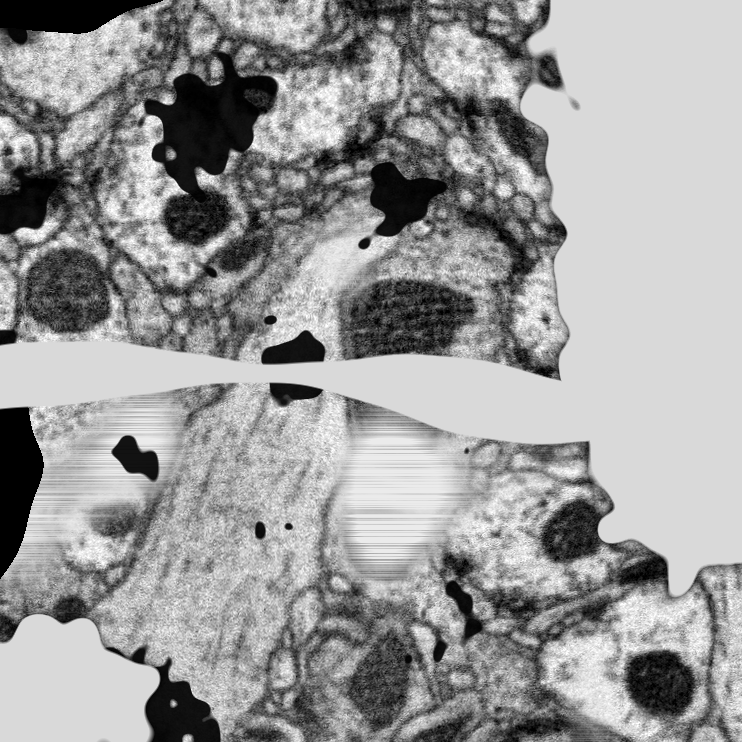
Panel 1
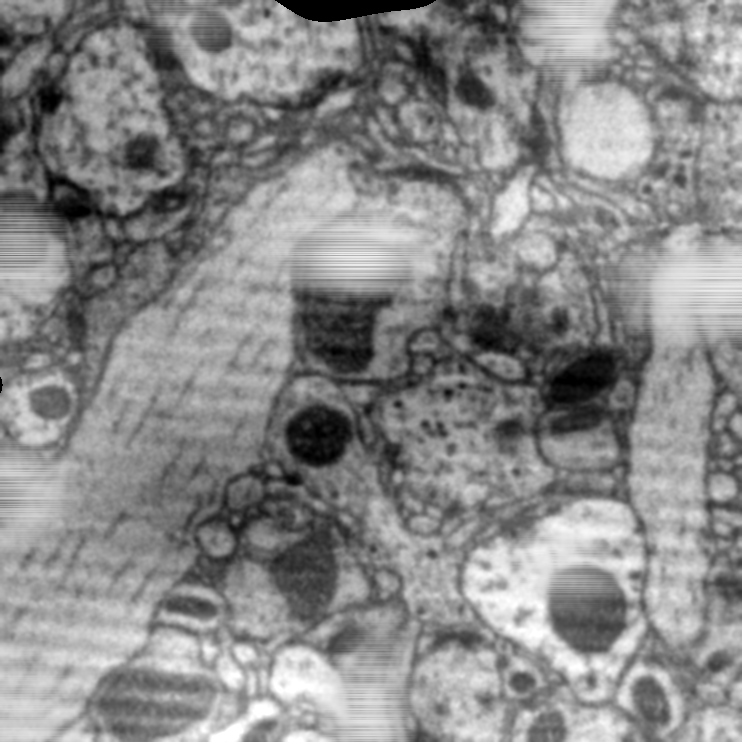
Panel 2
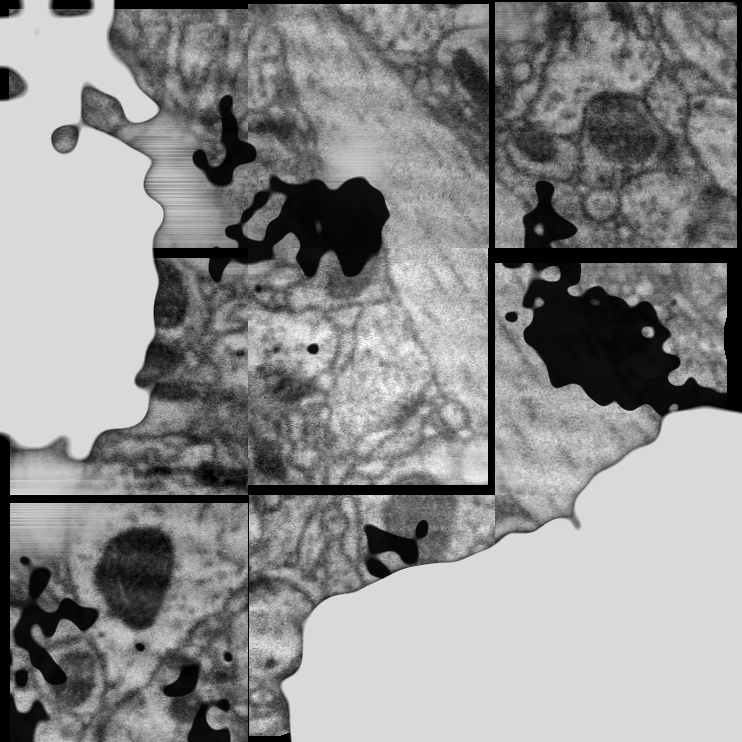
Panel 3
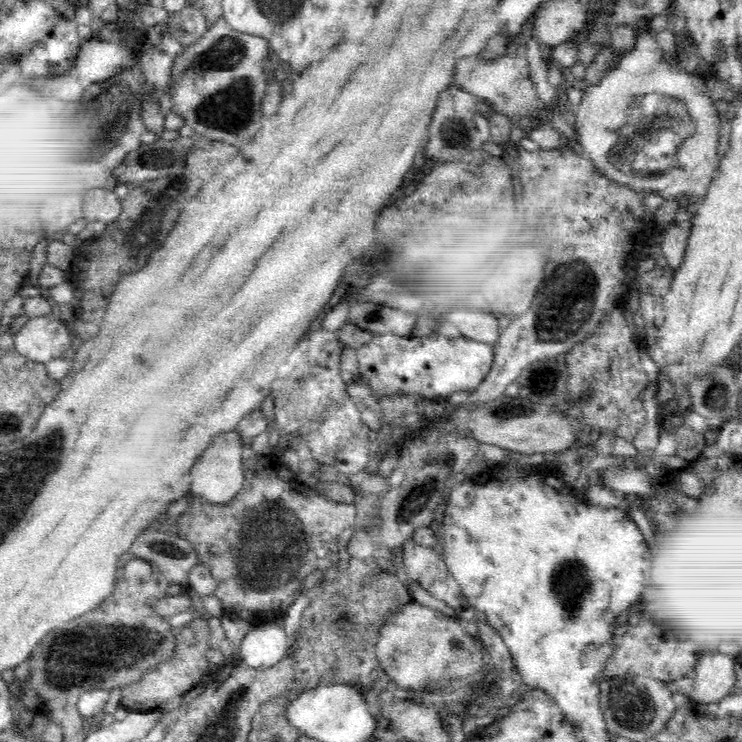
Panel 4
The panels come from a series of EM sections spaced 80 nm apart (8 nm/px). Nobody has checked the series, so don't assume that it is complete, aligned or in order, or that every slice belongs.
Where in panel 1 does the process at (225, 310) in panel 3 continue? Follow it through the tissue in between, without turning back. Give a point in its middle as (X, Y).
(576, 469)

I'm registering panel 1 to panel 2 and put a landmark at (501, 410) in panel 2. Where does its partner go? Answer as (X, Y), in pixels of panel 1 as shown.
(562, 512)

